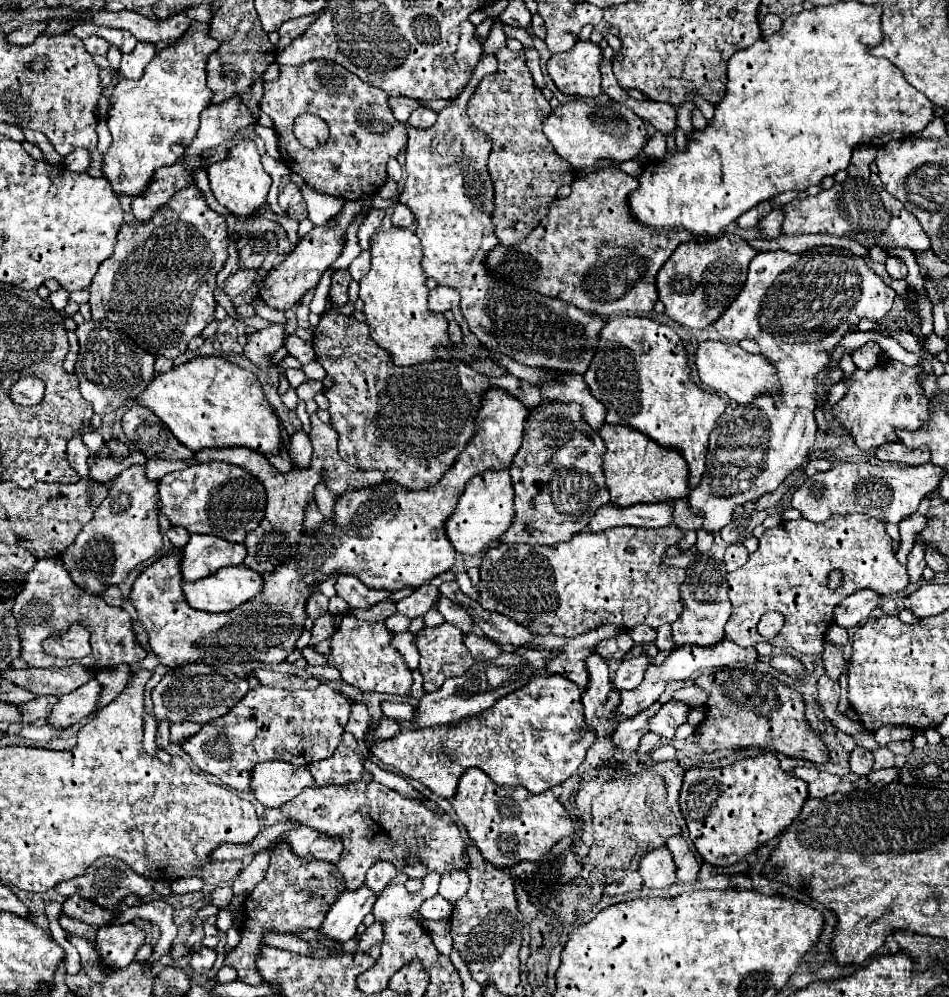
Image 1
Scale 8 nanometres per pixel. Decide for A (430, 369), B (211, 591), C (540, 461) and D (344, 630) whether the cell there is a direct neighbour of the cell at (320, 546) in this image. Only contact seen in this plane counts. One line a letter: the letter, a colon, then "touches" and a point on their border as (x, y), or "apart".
A: touches (467, 441)
B: touches (220, 612)
C: touches (522, 439)
D: apart

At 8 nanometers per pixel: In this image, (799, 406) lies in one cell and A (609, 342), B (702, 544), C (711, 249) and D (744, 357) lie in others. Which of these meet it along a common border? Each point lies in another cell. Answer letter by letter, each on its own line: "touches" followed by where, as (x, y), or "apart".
A: touches (705, 458)
B: touches (707, 531)
C: touches (741, 289)
D: touches (766, 392)

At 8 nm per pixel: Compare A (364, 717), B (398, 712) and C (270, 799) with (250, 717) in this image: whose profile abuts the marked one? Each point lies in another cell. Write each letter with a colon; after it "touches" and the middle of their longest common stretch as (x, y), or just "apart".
A: touches (349, 716)
B: apart
C: touches (275, 760)

